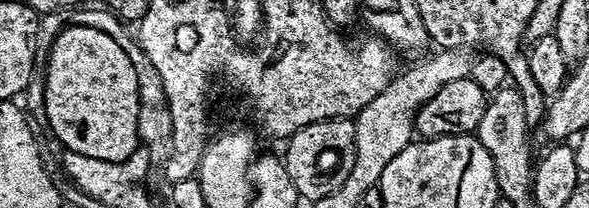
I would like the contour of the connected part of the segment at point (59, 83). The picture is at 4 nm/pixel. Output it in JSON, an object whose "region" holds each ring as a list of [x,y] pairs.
{"region":[[[67,25],[54,38],[46,76],[46,119],[67,151],[124,162],[140,146],[137,75],[128,53],[98,29]]]}

